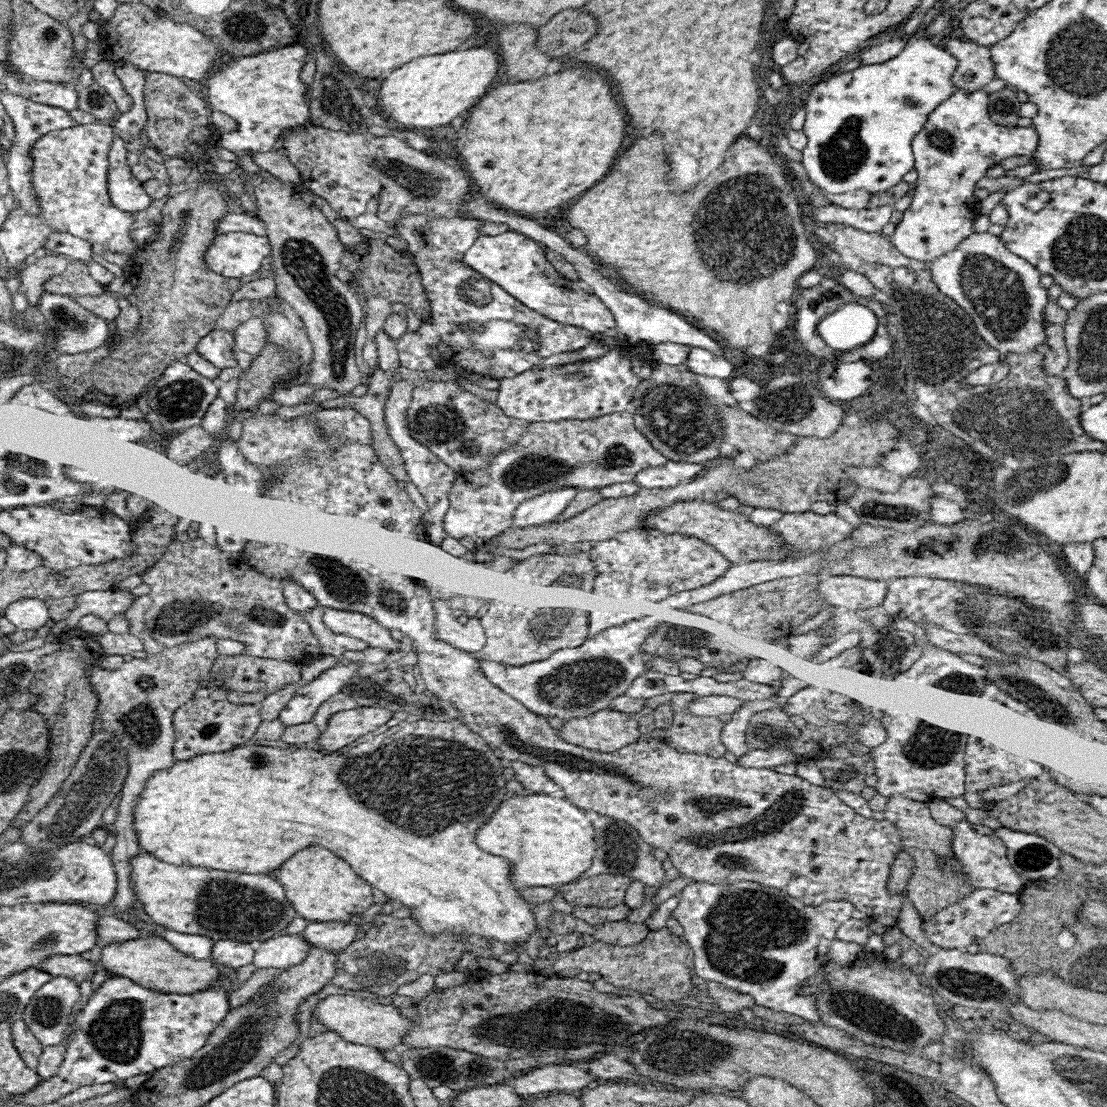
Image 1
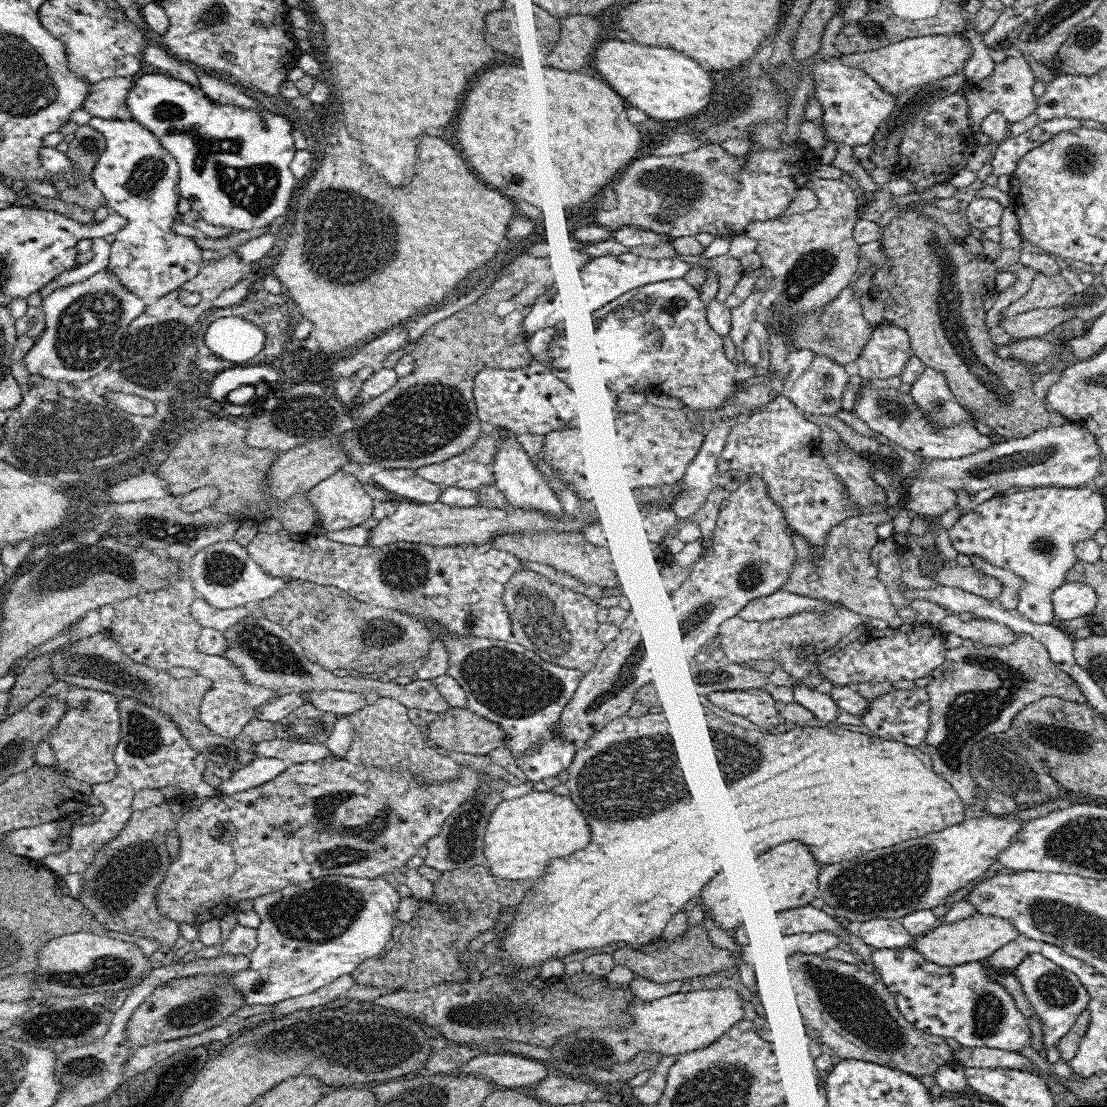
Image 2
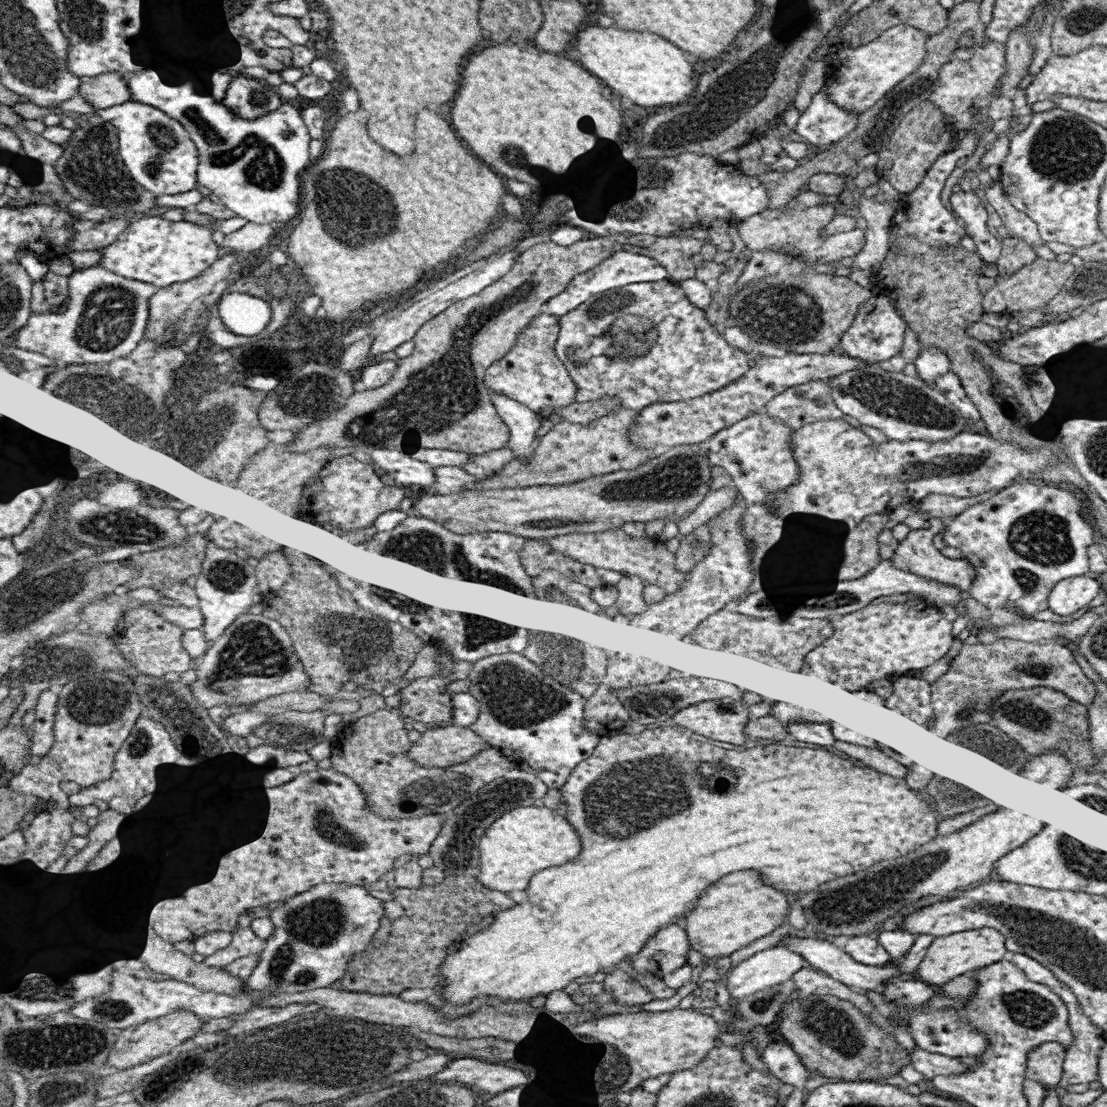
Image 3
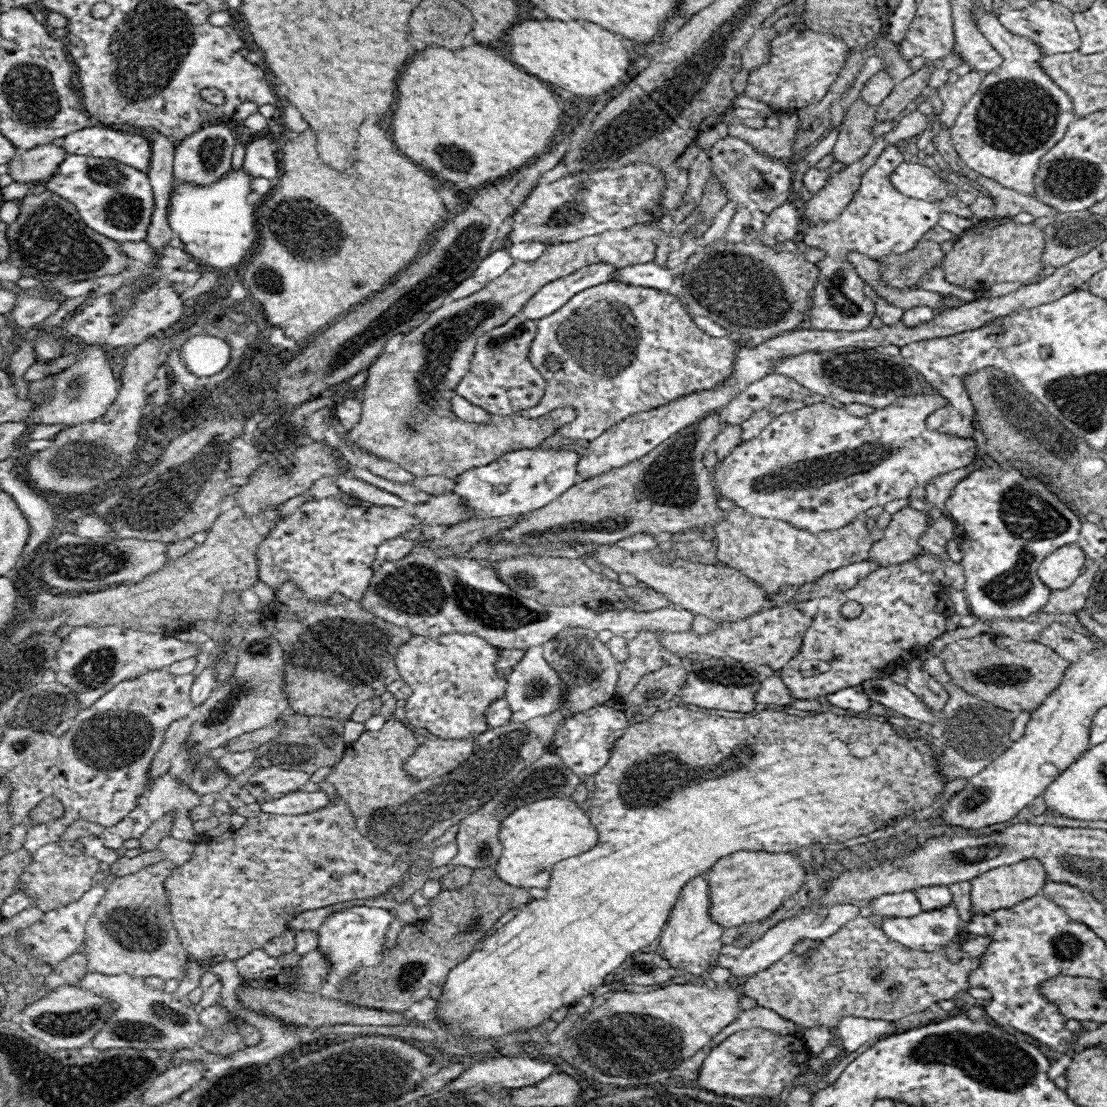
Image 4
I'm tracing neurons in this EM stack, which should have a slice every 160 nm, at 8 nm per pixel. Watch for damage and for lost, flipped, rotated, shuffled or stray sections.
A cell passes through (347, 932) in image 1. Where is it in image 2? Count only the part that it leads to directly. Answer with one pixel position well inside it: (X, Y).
(805, 920)

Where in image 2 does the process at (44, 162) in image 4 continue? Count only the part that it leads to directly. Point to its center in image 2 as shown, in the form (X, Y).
(109, 100)

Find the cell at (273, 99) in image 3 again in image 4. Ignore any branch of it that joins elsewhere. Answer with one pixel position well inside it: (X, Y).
(205, 157)

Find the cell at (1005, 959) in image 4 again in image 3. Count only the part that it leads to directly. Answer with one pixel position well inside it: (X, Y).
(1016, 1015)

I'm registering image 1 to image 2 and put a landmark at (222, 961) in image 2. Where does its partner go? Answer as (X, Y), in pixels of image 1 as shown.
(870, 977)

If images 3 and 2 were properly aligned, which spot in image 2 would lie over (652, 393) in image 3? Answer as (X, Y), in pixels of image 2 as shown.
(664, 398)

